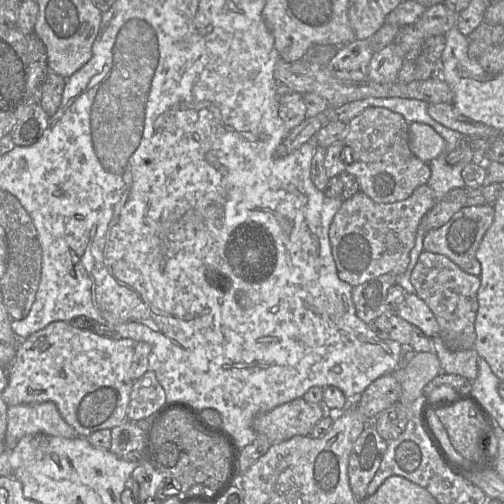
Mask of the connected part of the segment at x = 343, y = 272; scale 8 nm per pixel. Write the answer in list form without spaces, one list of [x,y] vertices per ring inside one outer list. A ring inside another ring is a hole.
[[[426,184],[416,188],[409,198],[394,203],[376,203],[362,191],[344,200],[329,227],[332,254],[340,280],[354,287],[383,274],[392,273],[400,276],[405,273],[416,242],[419,224],[436,203],[434,191]]]

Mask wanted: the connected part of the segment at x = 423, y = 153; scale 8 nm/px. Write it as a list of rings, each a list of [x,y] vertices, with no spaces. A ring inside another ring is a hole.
[[[414,122],[409,124],[409,146],[413,154],[425,163],[445,151],[445,140],[429,125]]]

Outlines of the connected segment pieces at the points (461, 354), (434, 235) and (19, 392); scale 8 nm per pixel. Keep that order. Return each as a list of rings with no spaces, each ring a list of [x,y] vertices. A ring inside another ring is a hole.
[[[439,334],[430,339],[442,372],[459,375],[470,381],[477,378],[479,356],[474,348],[464,351],[452,351],[445,346]]]
[[[492,204],[464,206],[442,227],[426,232],[423,250],[444,255],[458,265],[463,271],[480,276],[481,264],[476,258],[480,243],[494,221],[495,210]]]
[[[54,321],[26,339],[18,340],[15,358],[6,368],[7,386],[2,398],[7,406],[53,402],[62,418],[81,437],[87,438],[102,429],[111,430],[128,420],[127,408],[134,383],[129,369],[135,343],[129,338],[111,339],[79,329],[70,322]]]

